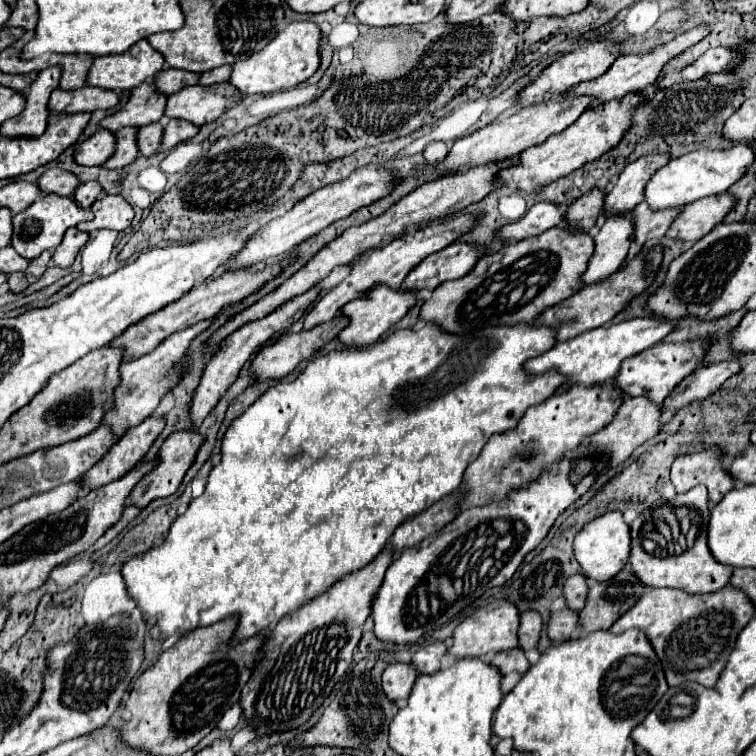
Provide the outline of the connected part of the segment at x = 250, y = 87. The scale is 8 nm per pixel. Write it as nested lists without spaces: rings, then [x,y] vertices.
[[[292,22],[260,52],[248,56],[246,60],[232,64],[232,74],[230,74],[228,82],[236,90],[240,90],[244,96],[270,94],[270,92],[294,88],[294,86],[302,84],[304,80],[308,80],[318,70],[318,64],[320,64],[318,44],[320,44],[320,30],[316,24]]]

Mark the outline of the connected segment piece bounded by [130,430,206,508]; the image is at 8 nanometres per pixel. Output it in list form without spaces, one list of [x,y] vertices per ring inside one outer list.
[[[180,430],[180,432],[170,434],[170,438],[160,448],[160,454],[158,454],[160,464],[144,480],[140,480],[140,484],[136,484],[136,488],[132,490],[132,496],[130,496],[132,504],[138,508],[146,508],[152,500],[174,494],[178,490],[178,486],[182,484],[182,478],[188,472],[188,468],[194,464],[194,458],[204,442],[206,442],[206,436],[202,436],[194,430]]]

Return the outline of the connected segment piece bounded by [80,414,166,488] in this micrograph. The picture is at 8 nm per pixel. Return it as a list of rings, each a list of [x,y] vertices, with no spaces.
[[[150,414],[138,426],[128,428],[120,442],[110,448],[108,456],[104,456],[104,460],[100,460],[100,464],[96,464],[96,468],[92,468],[92,472],[88,472],[88,476],[84,476],[84,480],[80,482],[88,484],[88,488],[100,488],[124,476],[148,452],[148,448],[164,430],[164,426],[164,416]]]

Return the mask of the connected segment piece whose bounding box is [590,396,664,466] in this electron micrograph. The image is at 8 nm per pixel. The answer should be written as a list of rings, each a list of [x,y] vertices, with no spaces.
[[[648,396],[628,398],[616,412],[614,420],[600,432],[596,432],[590,438],[590,448],[604,448],[610,450],[610,462],[608,466],[620,466],[640,444],[654,438],[662,428],[662,404],[654,404]]]

